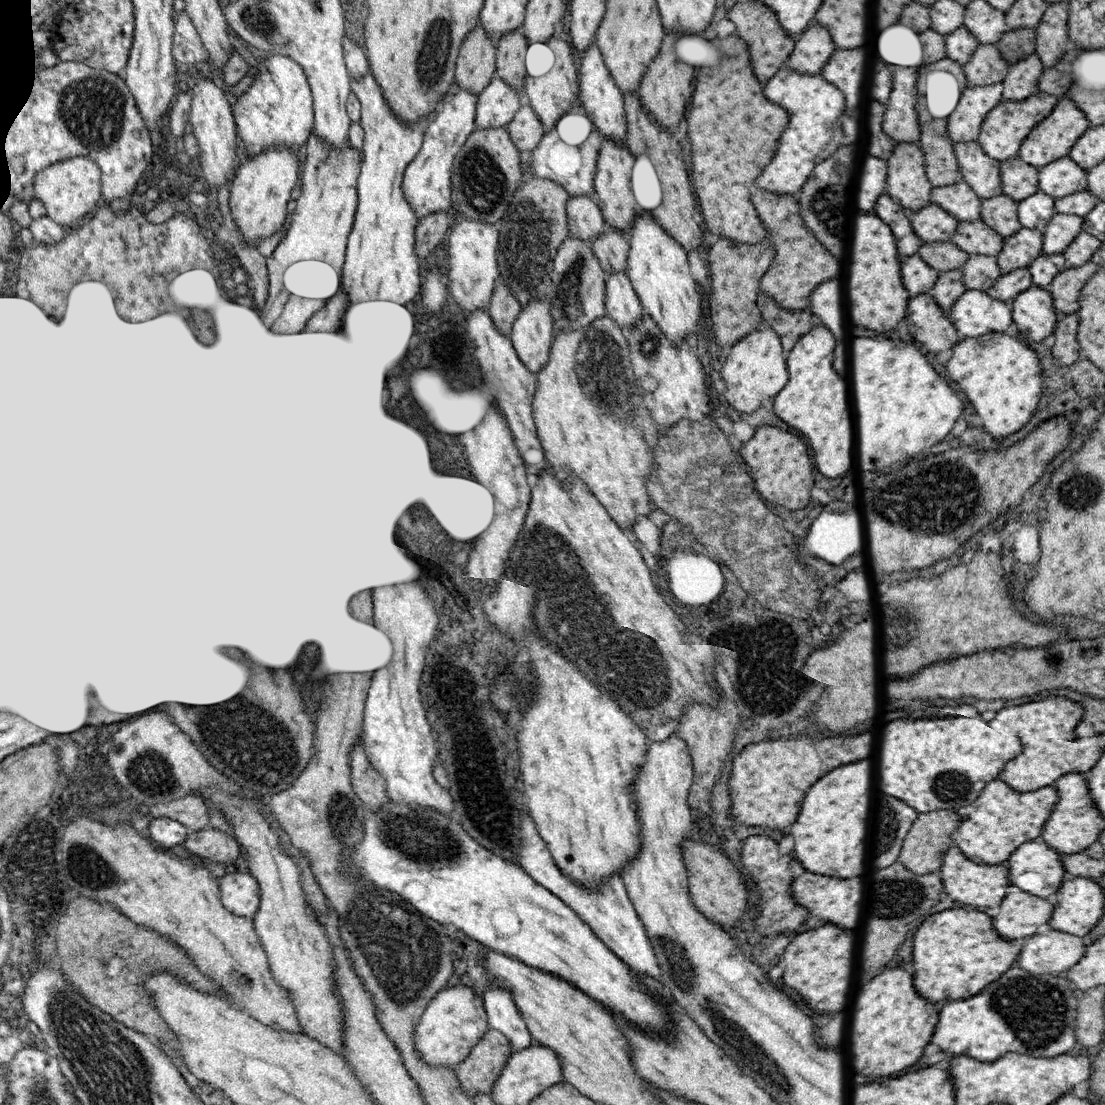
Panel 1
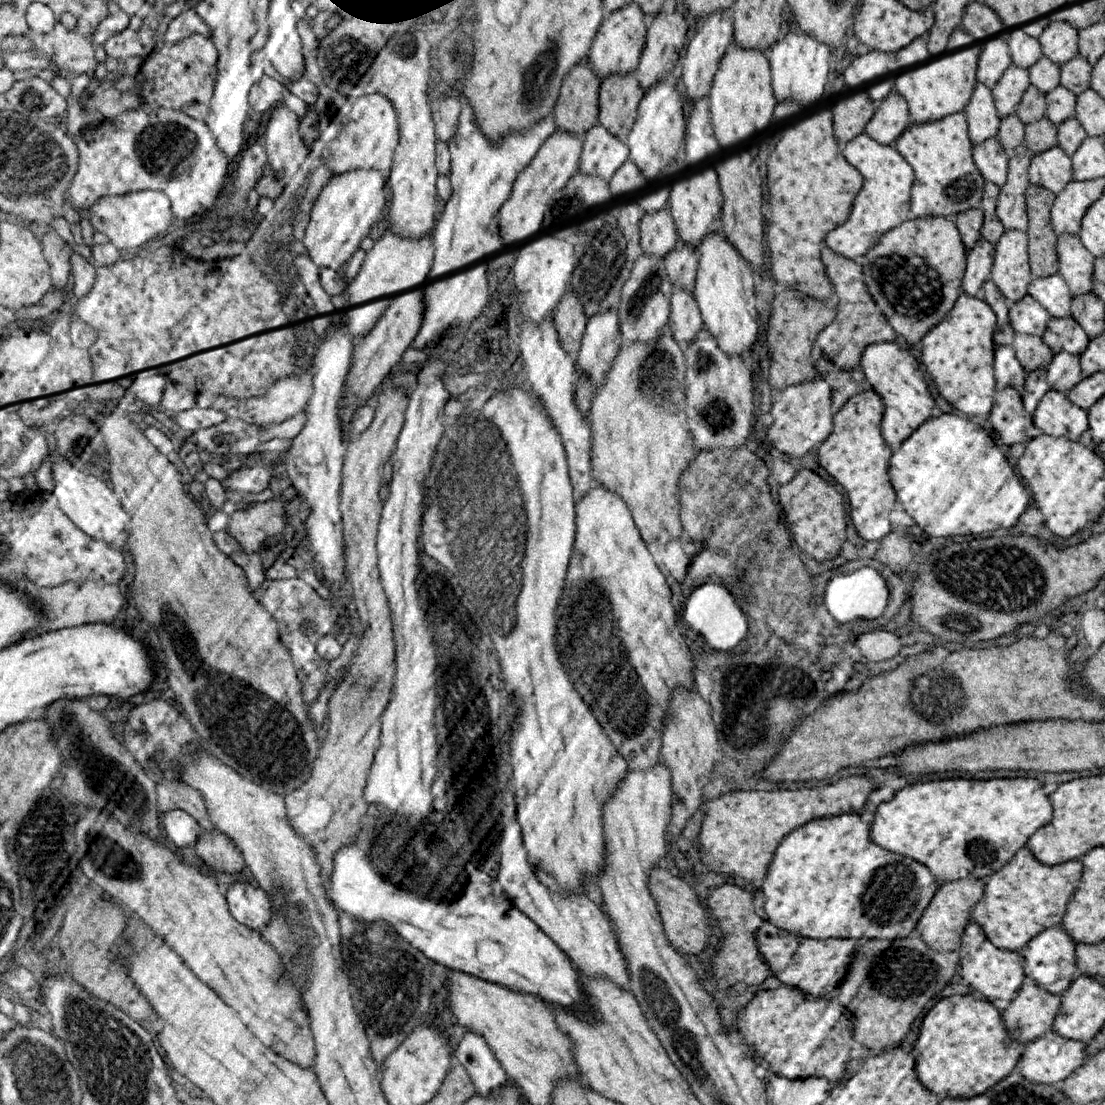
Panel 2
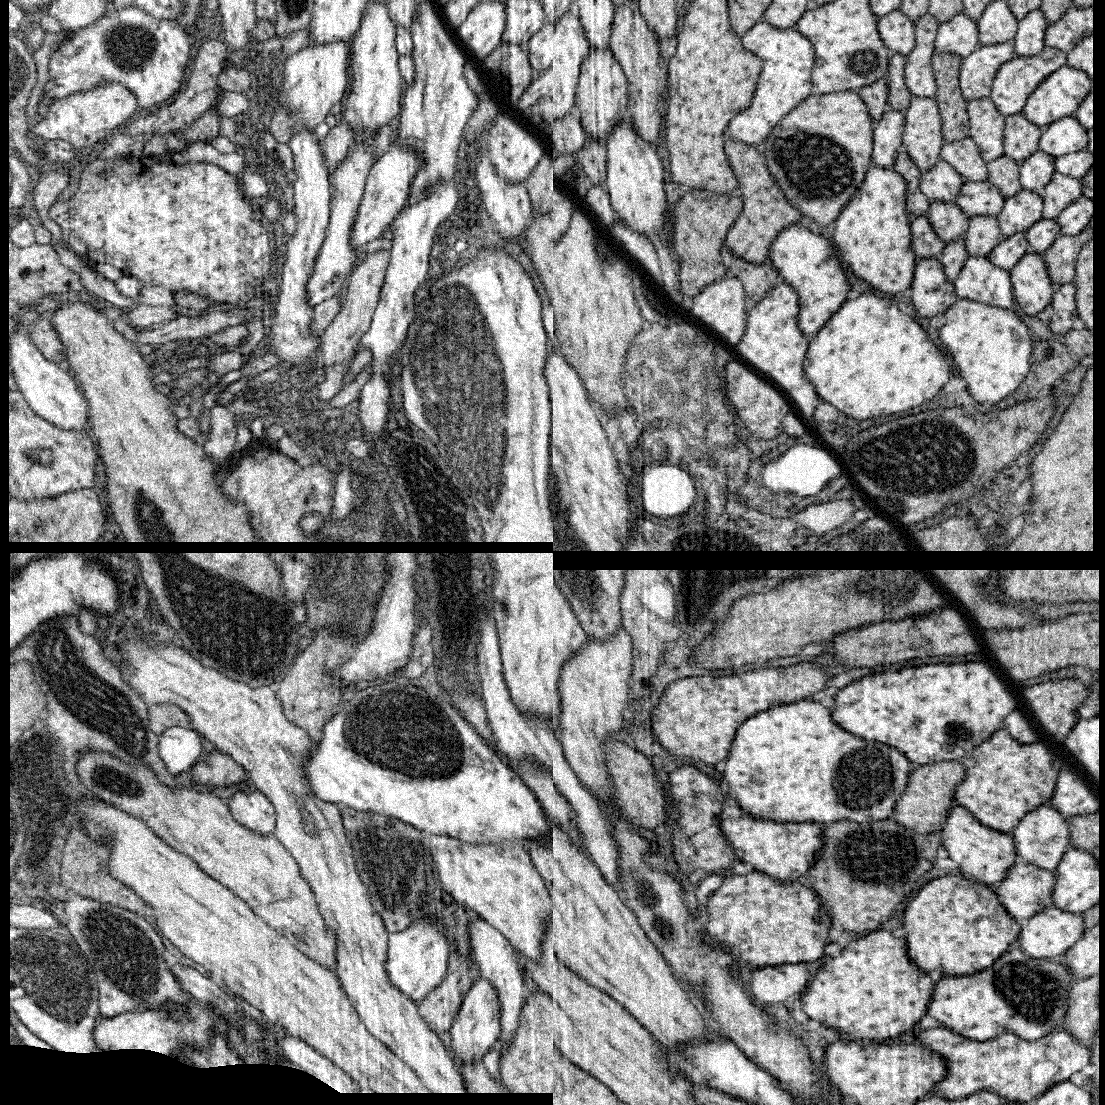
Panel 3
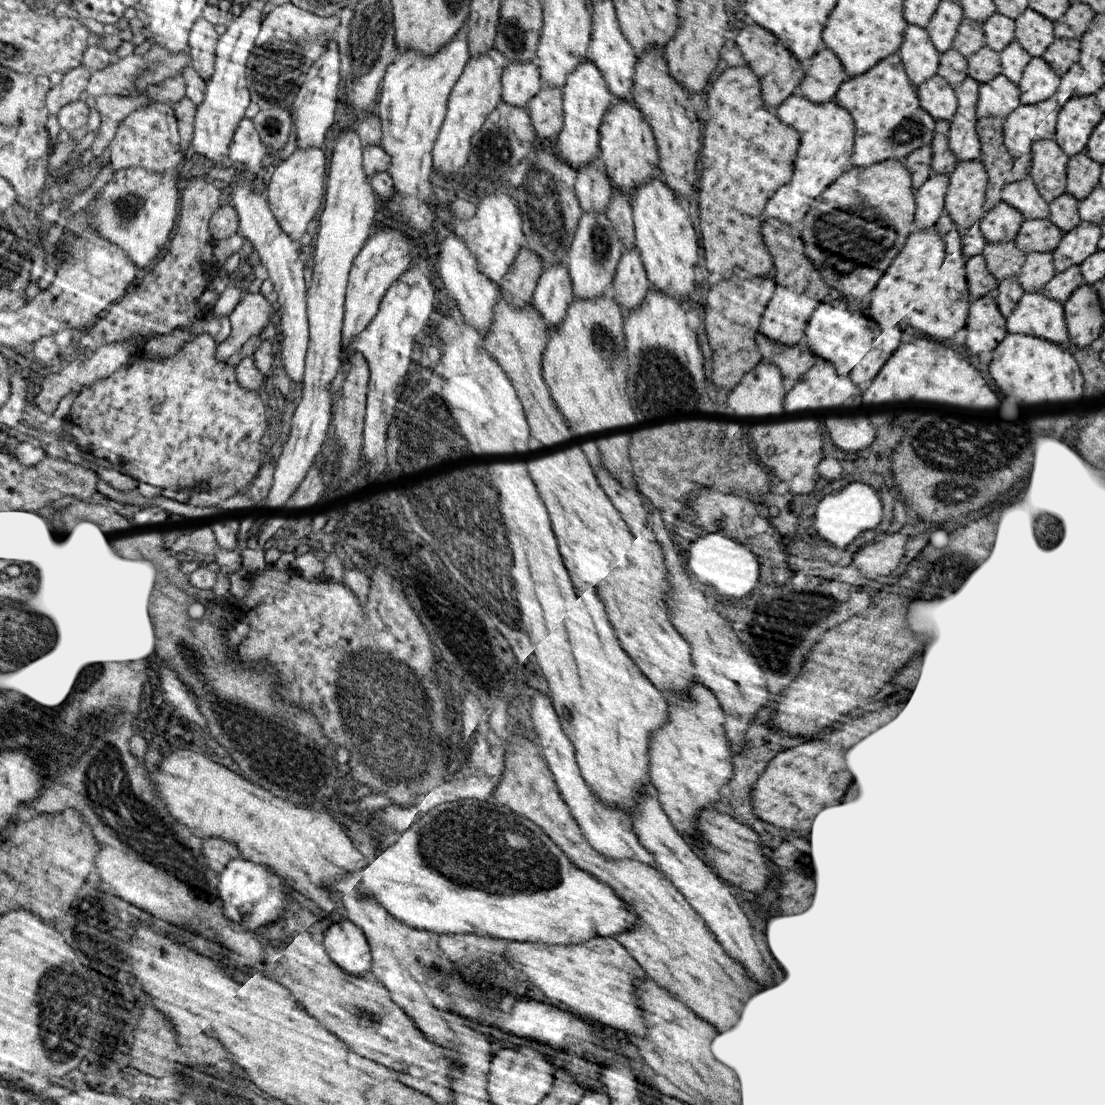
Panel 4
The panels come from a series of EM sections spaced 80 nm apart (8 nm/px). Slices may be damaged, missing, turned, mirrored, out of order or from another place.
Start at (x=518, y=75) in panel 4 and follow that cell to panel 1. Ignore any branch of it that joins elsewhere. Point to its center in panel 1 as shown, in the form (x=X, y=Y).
(x=496, y=106)

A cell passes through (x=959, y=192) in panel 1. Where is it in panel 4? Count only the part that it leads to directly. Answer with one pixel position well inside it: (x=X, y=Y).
(x=1022, y=194)

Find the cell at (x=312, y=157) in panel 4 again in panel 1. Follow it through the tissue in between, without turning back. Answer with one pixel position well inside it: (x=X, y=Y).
(x=257, y=204)

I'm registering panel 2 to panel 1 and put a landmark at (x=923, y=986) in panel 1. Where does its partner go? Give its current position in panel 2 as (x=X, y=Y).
(x=934, y=1075)

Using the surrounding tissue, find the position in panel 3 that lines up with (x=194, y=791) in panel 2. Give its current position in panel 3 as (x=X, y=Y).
(x=185, y=706)

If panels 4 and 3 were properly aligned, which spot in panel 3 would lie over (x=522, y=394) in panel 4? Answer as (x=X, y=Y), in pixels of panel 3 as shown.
(x=542, y=275)

